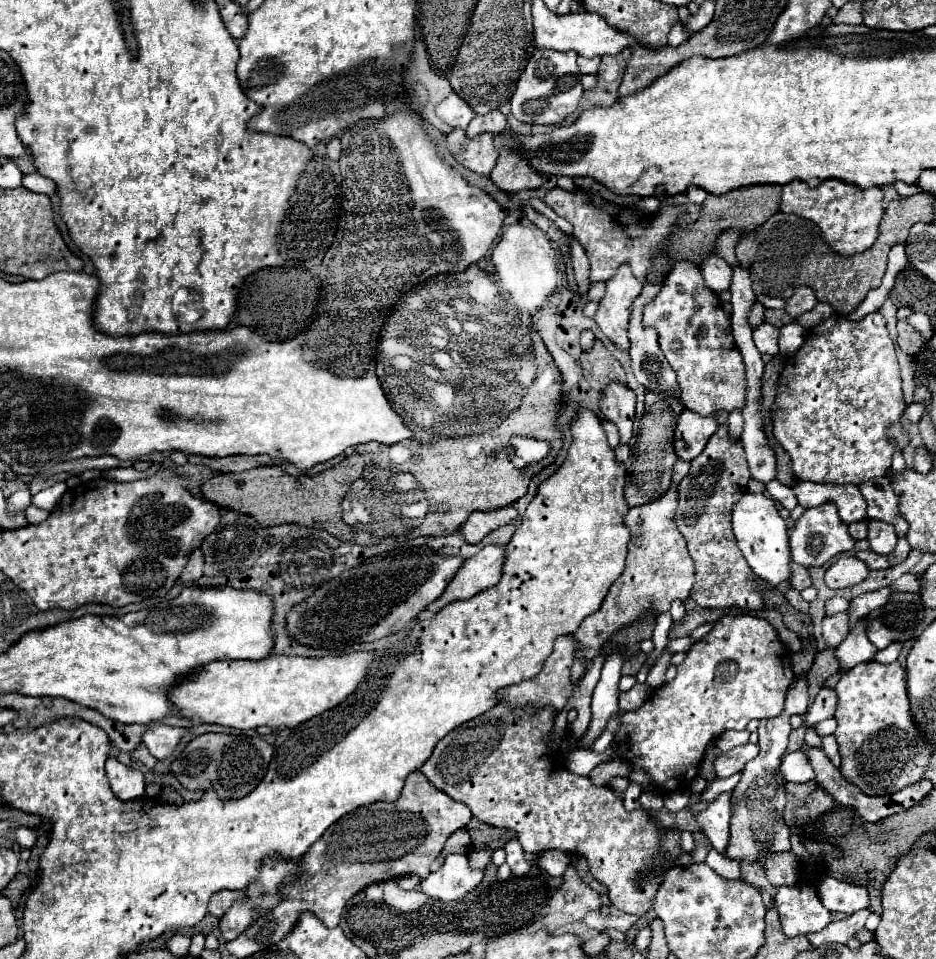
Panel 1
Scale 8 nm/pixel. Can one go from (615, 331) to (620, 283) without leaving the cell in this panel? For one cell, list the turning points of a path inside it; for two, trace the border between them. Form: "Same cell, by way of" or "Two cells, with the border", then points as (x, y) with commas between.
Same cell, by way of (616, 307)

